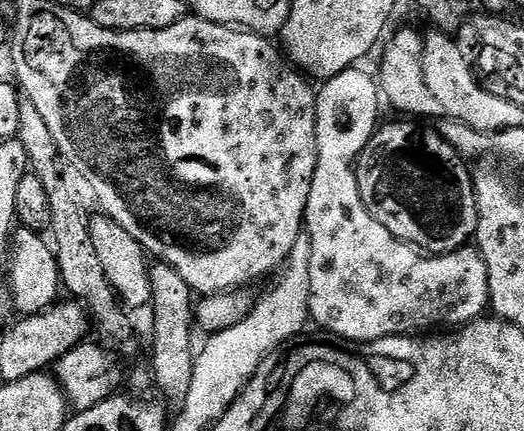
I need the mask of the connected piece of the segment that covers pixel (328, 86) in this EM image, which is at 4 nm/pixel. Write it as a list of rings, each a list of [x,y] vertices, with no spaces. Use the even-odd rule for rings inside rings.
[[[361,69],[344,70],[339,72],[339,76],[324,79],[322,86],[325,87],[316,91],[317,167],[307,196],[303,227],[311,248],[309,317],[321,325],[318,327],[322,331],[349,342],[374,342],[380,338],[413,336],[418,332],[467,326],[490,309],[487,264],[481,251],[462,248],[451,254],[426,256],[416,246],[391,236],[391,232],[387,232],[387,228],[383,228],[383,224],[367,212],[363,196],[359,196],[355,163],[376,133],[379,127],[377,113],[383,107],[378,79]]]

